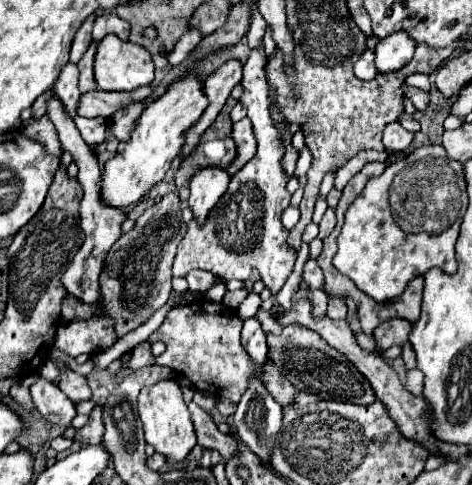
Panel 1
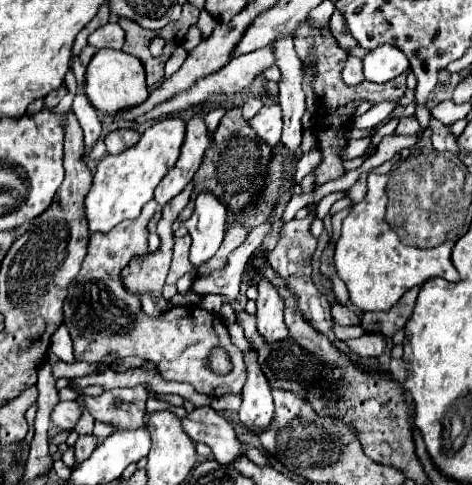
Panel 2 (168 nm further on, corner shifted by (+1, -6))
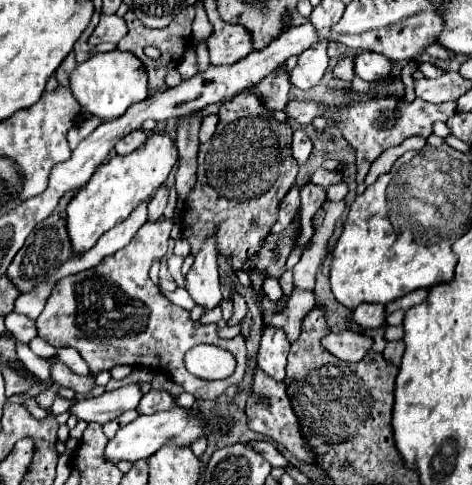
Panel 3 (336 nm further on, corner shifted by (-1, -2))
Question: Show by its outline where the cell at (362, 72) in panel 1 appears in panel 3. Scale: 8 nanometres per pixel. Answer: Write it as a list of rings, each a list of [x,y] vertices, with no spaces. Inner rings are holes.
[[[345,57],[345,59],[341,59],[341,61],[335,65],[333,73],[335,73],[335,77],[339,77],[339,79],[343,79],[343,81],[353,81],[353,79],[355,79],[353,59],[351,59],[351,57]]]

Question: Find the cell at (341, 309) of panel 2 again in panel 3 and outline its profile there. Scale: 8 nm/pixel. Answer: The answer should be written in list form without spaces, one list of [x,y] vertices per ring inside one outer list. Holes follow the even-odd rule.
[[[359,305],[355,311],[353,311],[353,321],[357,325],[363,327],[363,331],[367,329],[373,329],[373,327],[379,327],[381,323],[385,323],[385,317],[383,317],[383,307],[379,305]]]

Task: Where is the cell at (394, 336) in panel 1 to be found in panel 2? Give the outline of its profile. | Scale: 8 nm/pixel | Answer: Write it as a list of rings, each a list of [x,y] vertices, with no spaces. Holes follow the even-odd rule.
[[[363,333],[357,339],[349,339],[345,345],[359,357],[379,357],[387,347],[381,333]]]

